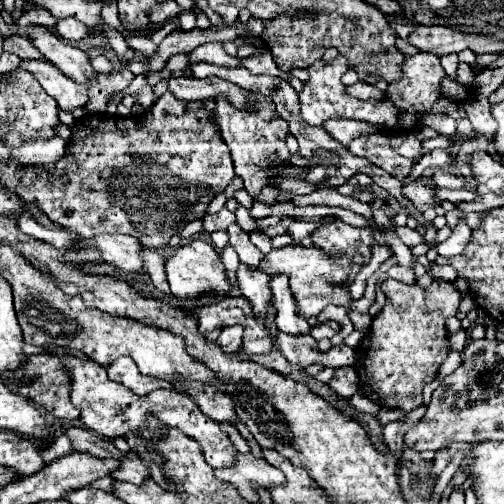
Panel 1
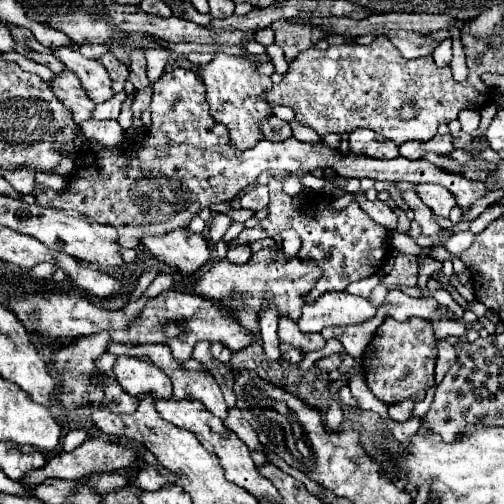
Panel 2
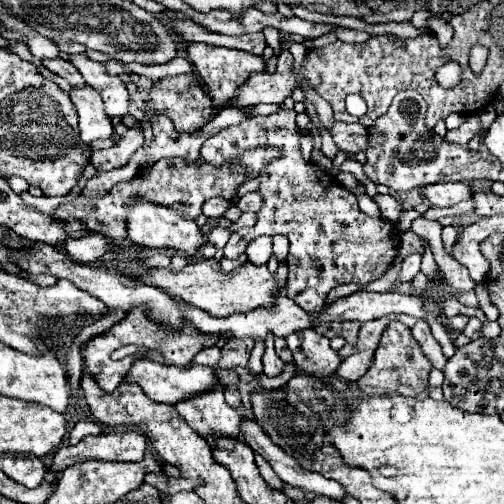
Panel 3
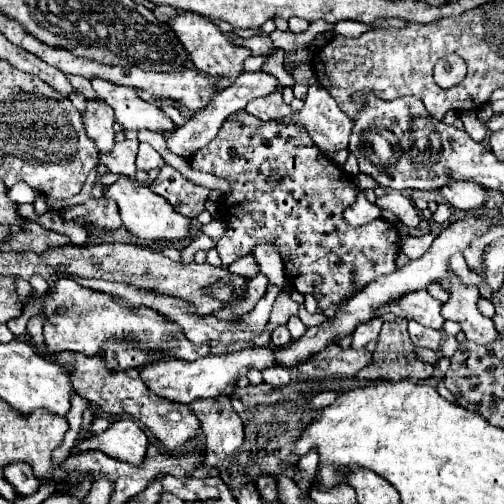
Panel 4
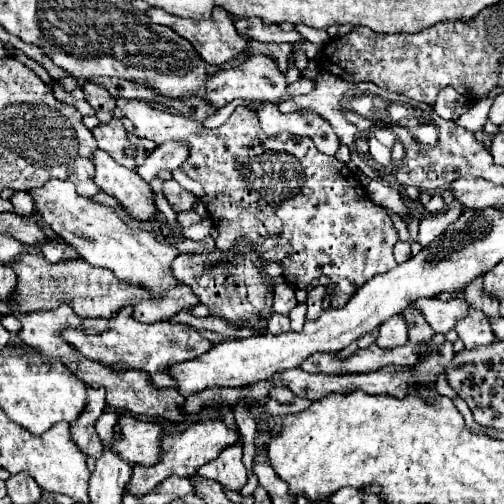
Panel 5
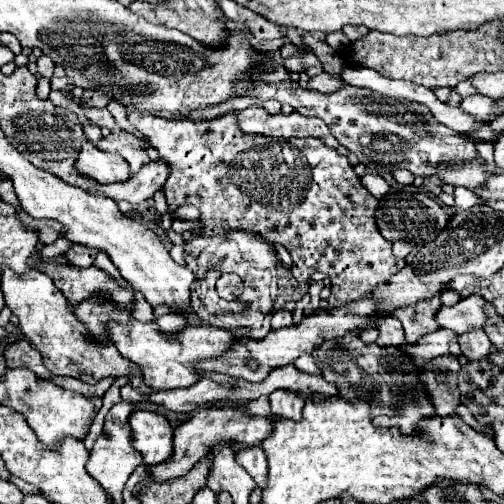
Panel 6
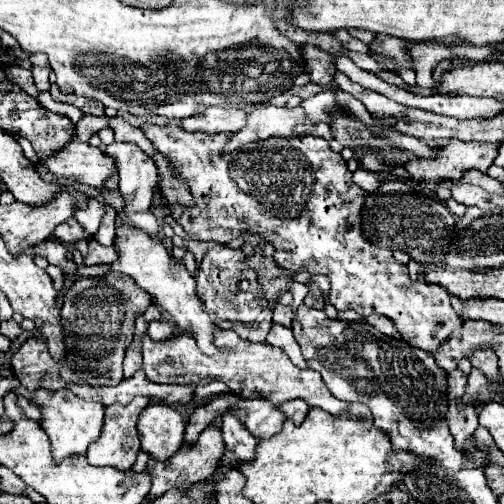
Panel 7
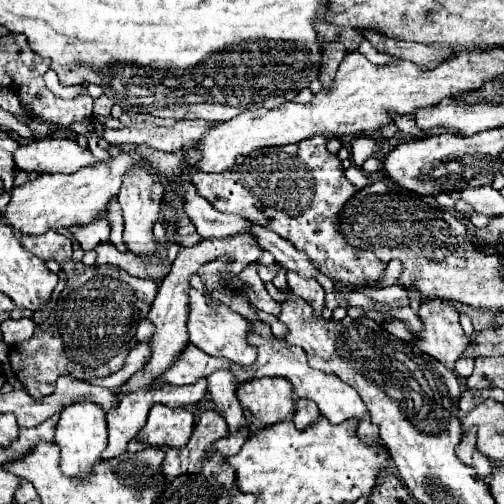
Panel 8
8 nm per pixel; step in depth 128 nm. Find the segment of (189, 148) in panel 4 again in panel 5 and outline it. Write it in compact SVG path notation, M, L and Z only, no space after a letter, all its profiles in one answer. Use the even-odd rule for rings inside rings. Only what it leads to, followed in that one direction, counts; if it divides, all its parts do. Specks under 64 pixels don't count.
M176 142L160 144L140 166L140 176L146 182L150 182L160 170L172 172L180 168L180 164L184 164L186 158L188 158L188 144L176 144Z

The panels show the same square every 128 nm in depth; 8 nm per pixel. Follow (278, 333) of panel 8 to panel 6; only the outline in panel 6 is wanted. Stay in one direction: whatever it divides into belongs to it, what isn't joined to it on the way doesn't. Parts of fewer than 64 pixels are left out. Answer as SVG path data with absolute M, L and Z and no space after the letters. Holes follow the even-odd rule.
M302 354L302 356L294 362L294 366L296 366L298 370L306 372L306 374L322 374L322 370L316 366L316 362L314 362L314 358L312 358L310 354Z

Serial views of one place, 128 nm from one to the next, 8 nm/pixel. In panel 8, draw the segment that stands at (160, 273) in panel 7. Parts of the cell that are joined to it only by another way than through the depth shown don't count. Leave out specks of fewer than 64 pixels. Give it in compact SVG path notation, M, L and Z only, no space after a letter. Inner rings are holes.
M190 288L188 290L188 334L190 342L204 350L210 356L228 358L242 366L250 366L256 360L256 348L246 344L246 336L250 334L250 324L240 314L232 312L228 306L212 304L202 292Z

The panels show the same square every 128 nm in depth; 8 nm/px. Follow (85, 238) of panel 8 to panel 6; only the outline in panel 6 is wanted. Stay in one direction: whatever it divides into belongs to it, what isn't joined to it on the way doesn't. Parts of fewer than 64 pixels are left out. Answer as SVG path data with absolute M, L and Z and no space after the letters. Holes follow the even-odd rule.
M22 210L16 212L16 216L20 216L20 220L28 224L28 228L36 228L36 232L40 232L40 244L52 244L60 236L60 224L54 220L36 220Z

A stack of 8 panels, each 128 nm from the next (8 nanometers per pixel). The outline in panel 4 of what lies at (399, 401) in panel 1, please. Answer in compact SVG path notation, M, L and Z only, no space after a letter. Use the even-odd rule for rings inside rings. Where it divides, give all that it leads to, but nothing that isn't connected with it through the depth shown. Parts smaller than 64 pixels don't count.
M398 318L396 322L384 322L382 326L382 332L380 332L380 338L376 342L376 352L372 354L372 364L364 366L360 372L354 374L356 380L392 380L392 382L398 382L398 380L412 380L417 383L419 380L426 380L432 376L432 364L426 364L422 360L418 360L418 354L416 354L416 346L412 344L410 336L408 336L408 330L406 330L406 320L404 318Z

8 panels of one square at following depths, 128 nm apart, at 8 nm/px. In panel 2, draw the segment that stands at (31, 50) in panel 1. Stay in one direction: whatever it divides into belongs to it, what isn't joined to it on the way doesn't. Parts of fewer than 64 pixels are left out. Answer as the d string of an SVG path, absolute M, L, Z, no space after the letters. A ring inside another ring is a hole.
M14 44L14 50L18 52L18 54L24 54L26 58L32 58L34 62L38 62L38 64L44 64L44 66L48 66L54 74L60 74L60 72L64 72L66 68L64 68L64 64L60 64L60 60L52 54L52 52L34 52L34 50L30 50L30 48L22 48L22 44Z

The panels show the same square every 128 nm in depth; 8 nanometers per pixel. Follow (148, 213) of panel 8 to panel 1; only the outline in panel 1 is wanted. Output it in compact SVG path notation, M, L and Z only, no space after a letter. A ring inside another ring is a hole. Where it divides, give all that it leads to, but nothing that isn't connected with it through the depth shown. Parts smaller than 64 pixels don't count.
M22 60L20 62L22 70L28 70L40 86L58 102L60 110L72 112L76 108L86 106L88 94L84 84L76 84L68 76L64 76L60 70L56 70L50 62L46 60Z

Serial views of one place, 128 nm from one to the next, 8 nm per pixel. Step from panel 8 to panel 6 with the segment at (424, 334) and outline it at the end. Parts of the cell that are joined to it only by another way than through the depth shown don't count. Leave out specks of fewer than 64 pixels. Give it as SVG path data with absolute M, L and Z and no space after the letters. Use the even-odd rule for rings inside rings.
M130 110L128 120L170 164L170 178L164 184L164 194L170 206L192 204L200 208L200 224L204 226L202 230L206 236L226 236L236 228L260 234L272 244L282 244L292 256L292 276L298 282L308 282L314 272L324 272L332 280L332 296L328 298L330 306L370 296L380 282L406 266L405 259L392 254L392 242L384 240L376 228L378 200L360 184L348 158L326 148L320 140L296 138L258 142L258 136L236 128L236 114L224 114L210 122L192 122L164 120L150 112ZM440 294L434 296L432 300L422 300L408 308L398 308L392 312L392 318L398 318L402 322L406 332L406 342L412 344L424 334L438 330L438 324L434 320L438 308L440 308Z

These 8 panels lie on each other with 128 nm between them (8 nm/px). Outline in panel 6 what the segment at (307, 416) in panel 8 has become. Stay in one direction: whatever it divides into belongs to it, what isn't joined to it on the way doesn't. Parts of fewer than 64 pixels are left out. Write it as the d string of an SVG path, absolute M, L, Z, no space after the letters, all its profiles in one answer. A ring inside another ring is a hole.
M276 390L270 394L270 406L272 406L272 414L278 414L290 420L300 420L304 398L290 390Z

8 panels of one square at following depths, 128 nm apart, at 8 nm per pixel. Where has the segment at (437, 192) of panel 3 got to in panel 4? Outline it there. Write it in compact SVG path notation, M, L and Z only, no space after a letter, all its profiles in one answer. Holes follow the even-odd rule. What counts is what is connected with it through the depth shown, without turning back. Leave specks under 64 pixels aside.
M452 182L442 186L440 196L446 204L458 208L458 210L470 210L470 208L478 208L482 204L486 204L488 200L488 190L474 184L474 182Z

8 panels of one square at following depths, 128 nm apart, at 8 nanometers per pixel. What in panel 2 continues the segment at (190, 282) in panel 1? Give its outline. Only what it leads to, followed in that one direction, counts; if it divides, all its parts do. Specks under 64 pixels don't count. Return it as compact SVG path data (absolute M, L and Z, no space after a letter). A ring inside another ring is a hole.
M184 228L164 236L144 236L142 244L182 278L190 278L212 258L206 238L202 234L192 234L190 238L190 232Z

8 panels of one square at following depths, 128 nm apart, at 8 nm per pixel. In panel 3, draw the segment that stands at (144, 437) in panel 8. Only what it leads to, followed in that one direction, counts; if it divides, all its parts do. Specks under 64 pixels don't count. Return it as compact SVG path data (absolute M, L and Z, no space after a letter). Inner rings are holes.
M110 432L88 436L74 446L62 446L54 454L50 470L64 472L64 468L84 460L104 462L140 462L144 458L146 440L138 432Z

